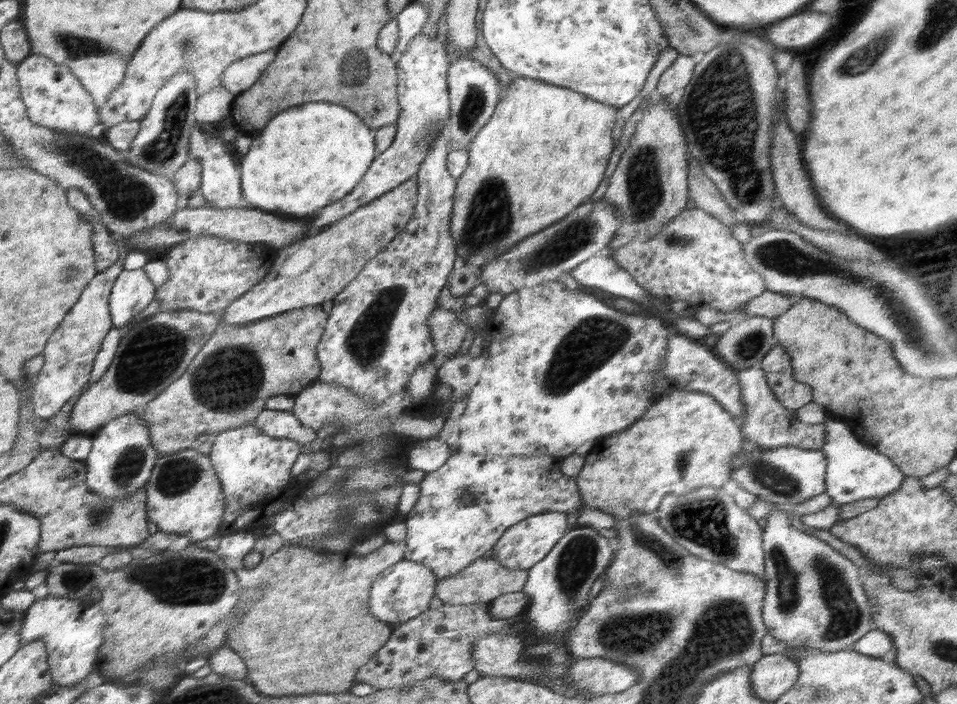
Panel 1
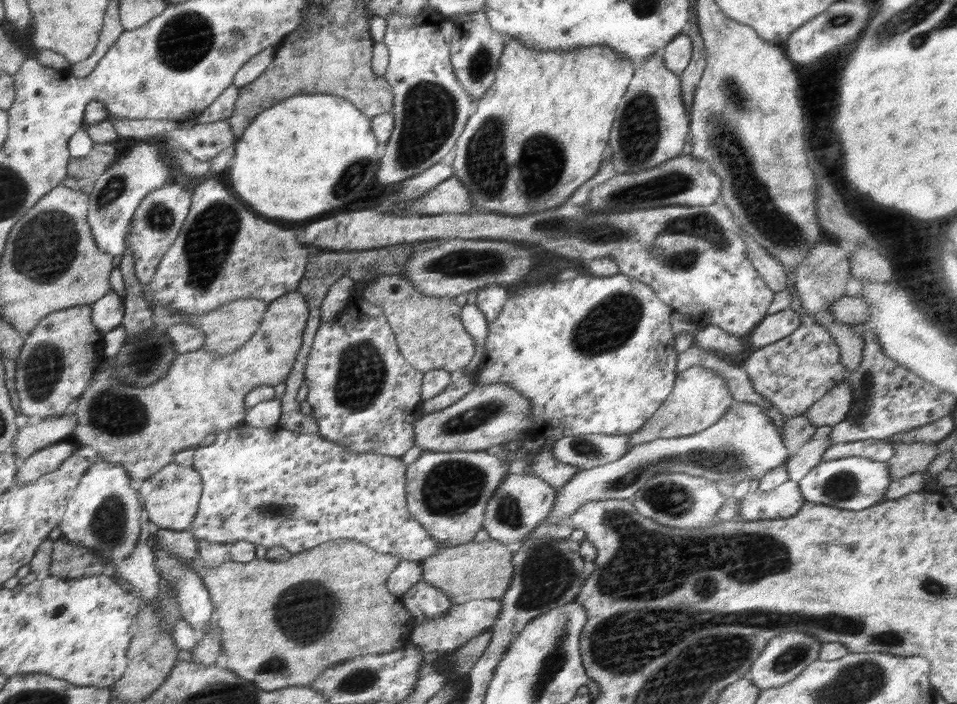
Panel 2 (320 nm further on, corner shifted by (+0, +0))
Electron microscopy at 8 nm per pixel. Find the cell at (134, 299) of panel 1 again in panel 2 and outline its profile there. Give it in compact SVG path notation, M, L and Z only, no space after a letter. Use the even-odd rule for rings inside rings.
M115 291L106 294L105 297L99 298L92 306L92 321L102 334L110 332L121 324L124 316L124 301Z

